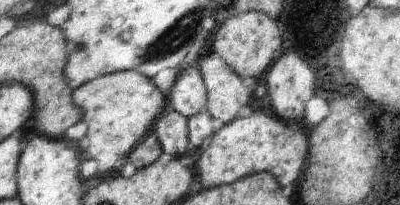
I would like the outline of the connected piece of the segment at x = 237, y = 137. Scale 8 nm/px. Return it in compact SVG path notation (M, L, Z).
M261 111L239 117L234 122L219 126L210 139L208 148L198 158L198 169L205 189L231 185L241 177L251 173L267 172L272 174L283 187L295 186L305 167L308 150L307 131L301 131L297 122L286 122Z

